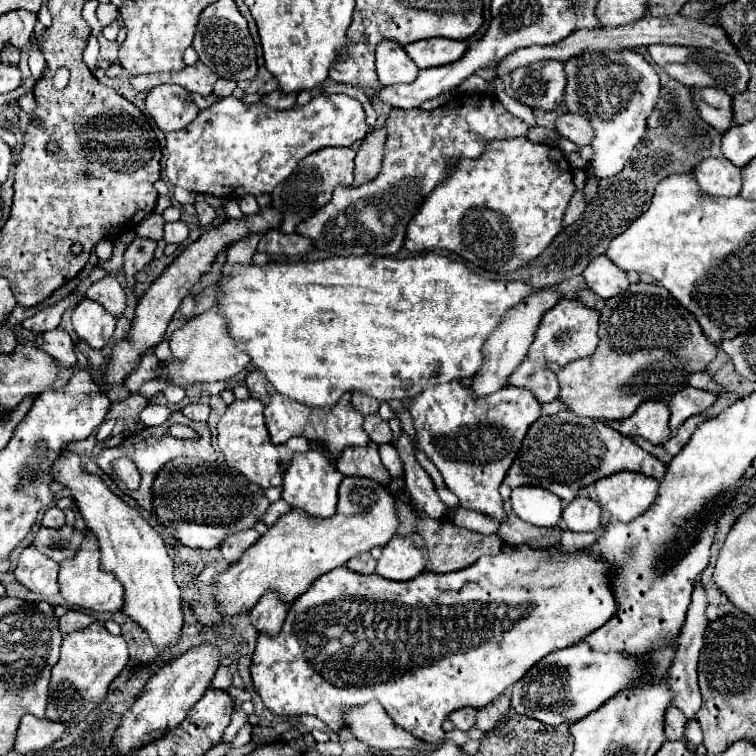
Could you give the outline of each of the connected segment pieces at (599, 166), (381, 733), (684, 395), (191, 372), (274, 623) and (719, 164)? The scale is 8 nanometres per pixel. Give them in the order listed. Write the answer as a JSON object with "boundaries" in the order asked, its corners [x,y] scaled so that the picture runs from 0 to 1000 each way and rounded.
{"boundaries":[[[[776,69],[747,82],[750,116],[747,138],[753,148],[779,156],[787,169],[782,188],[787,204],[779,212],[784,230],[792,235],[811,233],[824,225],[837,196],[845,190],[856,172],[856,156],[861,153],[872,132],[872,101],[864,87],[843,69]]],[[[501,929],[462,937],[456,960],[470,976],[501,992],[544,992],[557,984],[554,976],[538,971],[530,960],[522,960]]],[[[914,511],[898,516],[898,521],[893,521],[885,532],[885,542],[888,542],[885,566],[888,566],[888,571],[893,571],[909,553],[933,545],[943,532],[946,532],[943,519],[922,516]]],[[[282,402],[274,413],[253,421],[247,429],[234,434],[226,442],[224,455],[226,455],[229,476],[221,479],[221,500],[245,516],[263,505],[287,505],[287,503],[308,500],[332,479],[327,468],[321,468],[311,458],[306,442],[300,442],[300,423],[295,421],[295,415],[290,415],[290,402]]],[[[364,783],[348,786],[343,796],[332,804],[332,823],[343,836],[353,836],[358,841],[369,839],[382,799],[374,796]]],[[[933,209],[917,222],[925,249],[938,259],[975,259],[980,249],[980,222],[962,209]]]]}

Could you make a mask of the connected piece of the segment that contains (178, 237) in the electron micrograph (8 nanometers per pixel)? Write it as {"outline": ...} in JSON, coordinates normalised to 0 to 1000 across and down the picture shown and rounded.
{"outline":[[[239,291],[237,294],[226,294],[226,296],[218,296],[218,310],[216,310],[216,317],[221,323],[239,323],[247,312],[250,312],[250,302],[247,296],[242,296]]]}

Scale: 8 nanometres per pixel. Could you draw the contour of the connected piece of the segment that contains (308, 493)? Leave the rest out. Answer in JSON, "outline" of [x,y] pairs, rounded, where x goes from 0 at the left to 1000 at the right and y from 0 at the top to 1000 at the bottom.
{"outline":[[[409,595],[403,601],[393,601],[374,627],[374,661],[382,664],[388,672],[398,672],[411,683],[440,683],[446,669],[446,646],[454,635],[454,627],[443,619],[443,614],[425,598]]]}

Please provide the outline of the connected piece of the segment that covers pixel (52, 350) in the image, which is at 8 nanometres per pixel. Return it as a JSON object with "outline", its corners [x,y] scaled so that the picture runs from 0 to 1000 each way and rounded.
{"outline":[[[81,431],[73,437],[62,437],[62,442],[46,442],[46,452],[54,463],[60,463],[65,471],[70,471],[83,484],[89,487],[99,484],[97,450]]]}

